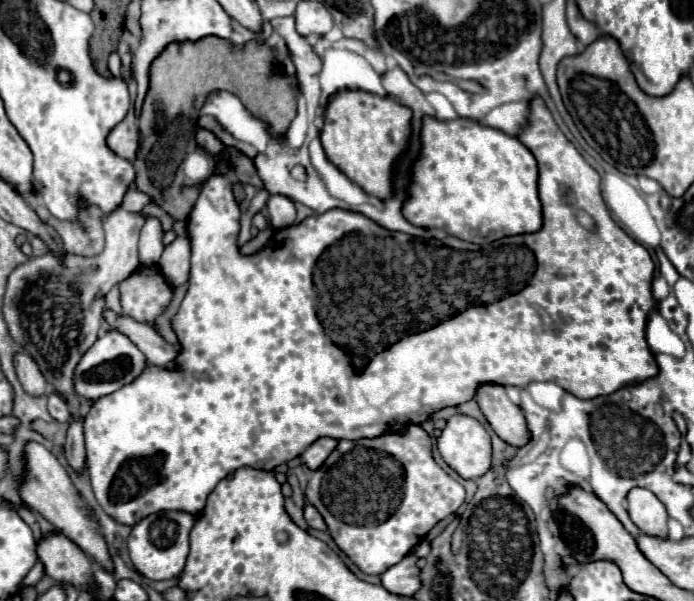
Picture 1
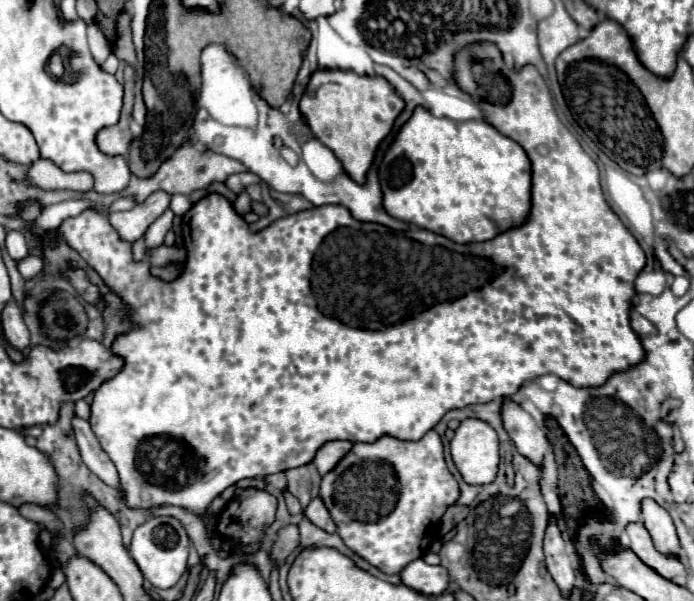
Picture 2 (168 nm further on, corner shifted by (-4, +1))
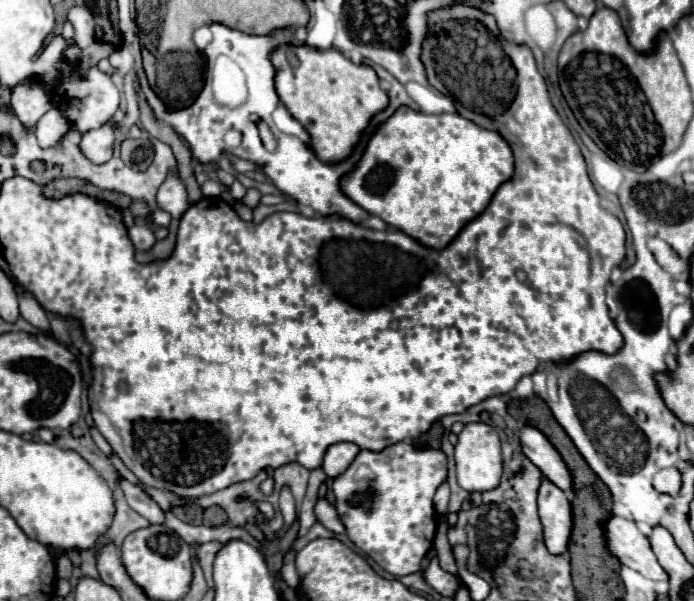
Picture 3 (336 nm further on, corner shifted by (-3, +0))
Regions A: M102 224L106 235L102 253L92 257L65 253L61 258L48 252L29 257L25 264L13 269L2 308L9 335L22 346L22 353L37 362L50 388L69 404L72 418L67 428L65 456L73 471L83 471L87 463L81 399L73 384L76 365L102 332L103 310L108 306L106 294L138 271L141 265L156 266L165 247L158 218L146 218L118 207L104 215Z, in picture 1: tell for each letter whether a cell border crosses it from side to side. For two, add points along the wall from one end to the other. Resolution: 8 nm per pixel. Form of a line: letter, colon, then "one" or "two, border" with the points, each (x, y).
A: two, border (147, 218), (138, 235), (138, 261), (141, 264)

